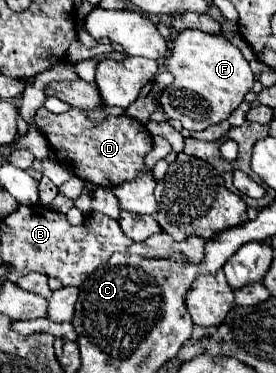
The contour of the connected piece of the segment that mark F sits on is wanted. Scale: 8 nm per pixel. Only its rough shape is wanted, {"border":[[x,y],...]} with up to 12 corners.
{"border":[[179,32],[159,102],[199,132],[255,82],[223,36]]}

